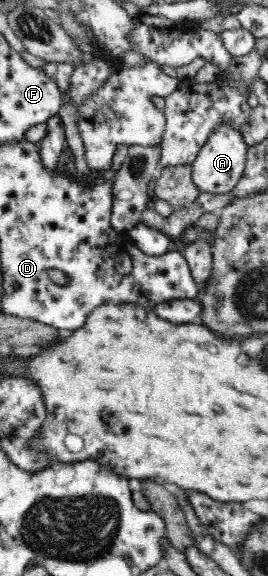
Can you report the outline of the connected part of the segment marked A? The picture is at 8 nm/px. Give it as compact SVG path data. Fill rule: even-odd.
M220 125L206 141L196 160L191 165L192 182L200 195L220 196L230 194L240 182L247 159L247 147L236 129Z

